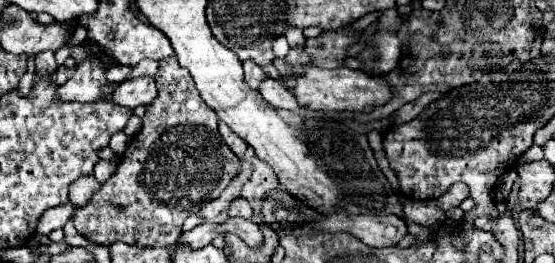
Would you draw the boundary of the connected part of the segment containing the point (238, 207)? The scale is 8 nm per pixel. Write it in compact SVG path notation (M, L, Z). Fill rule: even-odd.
M240 198L232 200L228 214L230 214L230 218L234 218L234 216L238 216L238 218L252 218L252 210L250 210L250 204L248 204L248 202L242 202Z

